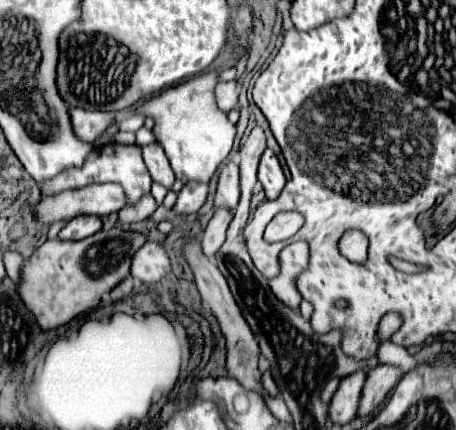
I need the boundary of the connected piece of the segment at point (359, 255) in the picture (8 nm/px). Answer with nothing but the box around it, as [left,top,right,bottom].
[340,232,368,262]

